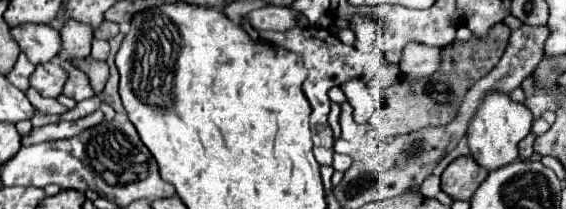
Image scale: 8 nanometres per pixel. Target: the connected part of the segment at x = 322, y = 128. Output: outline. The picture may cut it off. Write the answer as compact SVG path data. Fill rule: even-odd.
M355 16L351 20L351 28L355 32L355 44L351 48L341 44L329 30L315 28L315 26L295 27L285 32L265 32L265 30L259 32L259 40L273 44L273 46L287 48L289 52L301 54L301 58L303 58L303 66L307 70L307 80L303 82L303 92L313 108L313 112L311 112L313 154L321 166L329 166L333 162L333 132L327 122L327 114L331 112L331 100L329 100L327 92L333 86L341 86L341 84L349 82L351 78L359 78L365 84L377 86L377 88L389 88L393 82L397 82L401 78L399 66L387 62L383 56L383 48L379 44L379 36L381 36L379 22L365 18L365 16L363 18Z

